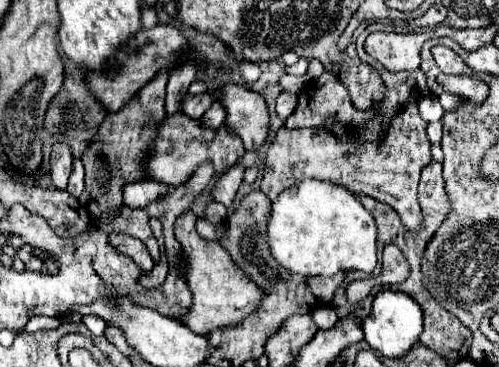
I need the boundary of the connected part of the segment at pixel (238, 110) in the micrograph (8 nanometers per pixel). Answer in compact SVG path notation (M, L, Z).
M225 83L217 101L225 107L225 125L241 137L245 149L259 149L269 129L269 113L263 95L245 85Z

